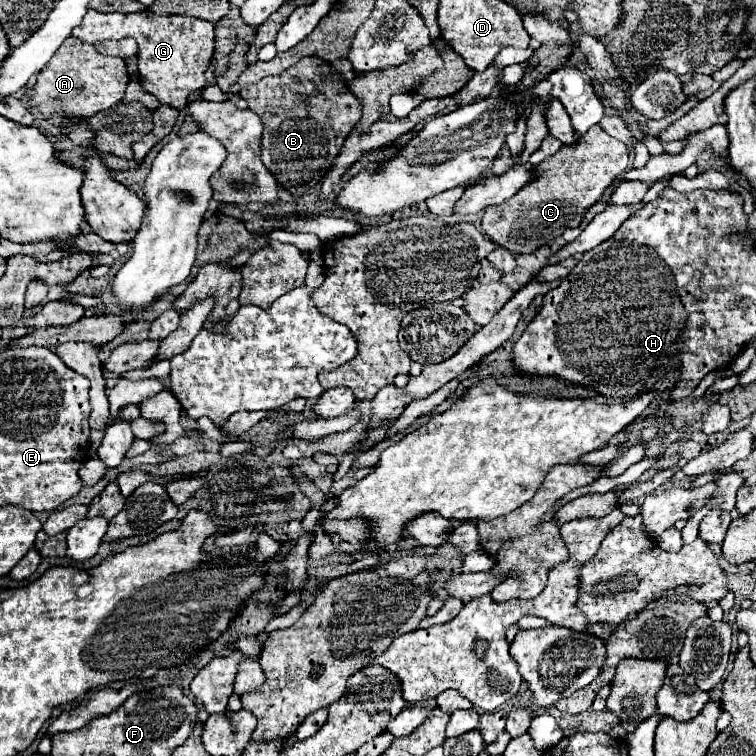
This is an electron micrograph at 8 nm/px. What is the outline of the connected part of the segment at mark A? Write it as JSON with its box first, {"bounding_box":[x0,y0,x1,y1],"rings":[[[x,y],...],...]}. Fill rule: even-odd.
{"bounding_box":[23,37,129,133],"rings":[[[67,37],[47,67],[39,73],[37,83],[31,89],[25,87],[23,99],[37,107],[53,127],[65,133],[65,129],[87,121],[95,113],[105,111],[121,101],[127,81],[129,73],[121,57],[105,57],[97,53],[93,45],[83,43],[77,37]]]}

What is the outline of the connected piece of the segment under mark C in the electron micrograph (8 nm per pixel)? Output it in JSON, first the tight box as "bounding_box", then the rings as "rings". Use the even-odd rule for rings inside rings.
{"bounding_box":[483,125,629,253],"rings":[[[593,125],[577,143],[563,145],[559,153],[535,167],[535,177],[513,197],[485,209],[483,233],[511,253],[533,253],[541,245],[563,235],[567,227],[579,227],[585,213],[601,199],[617,175],[627,170],[629,151],[625,144]]]}

